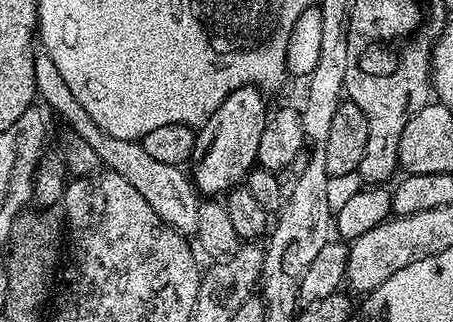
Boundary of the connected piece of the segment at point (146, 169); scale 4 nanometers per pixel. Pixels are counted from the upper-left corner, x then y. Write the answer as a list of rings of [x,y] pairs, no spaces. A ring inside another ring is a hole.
[[[45,52],[39,53],[35,58],[35,84],[39,99],[44,100],[68,124],[66,126],[69,131],[85,139],[90,150],[98,154],[101,165],[107,171],[122,174],[122,178],[126,178],[126,182],[130,182],[130,186],[134,186],[134,190],[138,190],[138,194],[142,194],[142,198],[150,202],[154,214],[158,214],[158,218],[162,218],[171,228],[185,234],[195,233],[201,201],[189,173],[181,165],[158,162],[152,155],[146,154],[143,143],[106,134],[71,93],[58,66],[55,66],[54,60]]]

